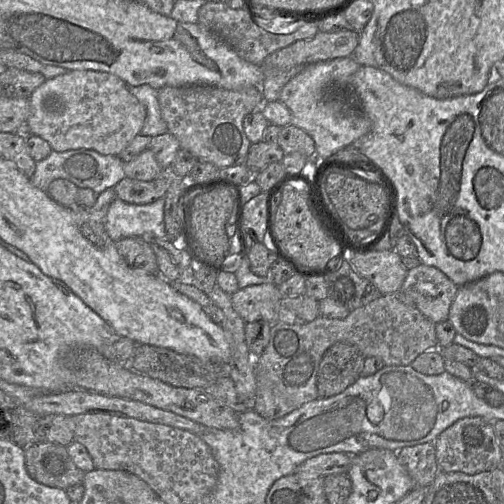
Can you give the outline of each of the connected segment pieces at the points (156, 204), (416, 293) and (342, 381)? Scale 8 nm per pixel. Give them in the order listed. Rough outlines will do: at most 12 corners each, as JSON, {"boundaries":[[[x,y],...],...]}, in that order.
{"boundaries":[[[164,197],[149,204],[115,199],[105,229],[115,242],[165,238]],[[440,269],[408,270],[400,291],[434,323],[448,320],[457,286]],[[337,342],[321,359],[319,397],[341,393],[361,376],[366,356]]]}

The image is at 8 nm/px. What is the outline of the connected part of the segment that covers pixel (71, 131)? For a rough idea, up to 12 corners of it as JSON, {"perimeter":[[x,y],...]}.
{"perimeter":[[70,70],[30,95],[31,135],[118,156],[145,106],[114,74]]}

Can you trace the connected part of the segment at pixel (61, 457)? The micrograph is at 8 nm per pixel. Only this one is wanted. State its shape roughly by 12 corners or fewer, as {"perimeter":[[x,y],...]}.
{"perimeter":[[41,441],[25,448],[36,482],[67,489],[85,472],[67,446]]}

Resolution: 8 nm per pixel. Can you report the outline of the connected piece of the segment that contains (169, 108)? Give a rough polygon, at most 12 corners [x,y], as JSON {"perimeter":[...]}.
{"perimeter":[[263,82],[167,86],[158,102],[180,148],[220,169],[245,162],[243,119]]}

